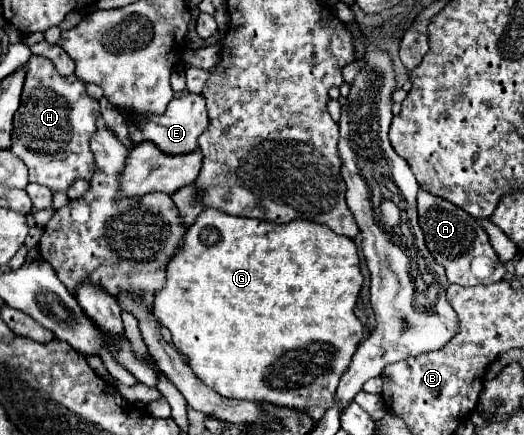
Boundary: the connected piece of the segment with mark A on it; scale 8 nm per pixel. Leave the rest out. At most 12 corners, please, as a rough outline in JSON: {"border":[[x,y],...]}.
{"border":[[419,190],[419,226],[451,284],[503,280],[477,218]]}

